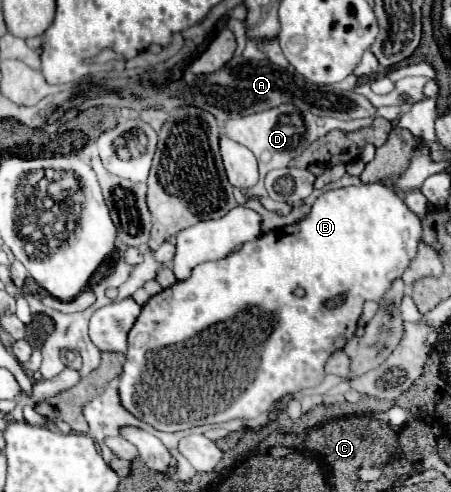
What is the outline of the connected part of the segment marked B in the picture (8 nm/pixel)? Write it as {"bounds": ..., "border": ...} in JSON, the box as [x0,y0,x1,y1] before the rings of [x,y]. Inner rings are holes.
{"bounds":[120,181,422,431],"border":[[[378,181],[378,183],[366,183],[366,185],[356,185],[356,187],[342,187],[342,189],[332,189],[324,191],[316,203],[312,205],[312,211],[298,223],[292,223],[282,229],[274,229],[270,233],[264,233],[260,239],[244,243],[238,251],[230,253],[228,257],[220,261],[210,261],[198,265],[190,279],[178,281],[172,287],[164,289],[162,293],[154,295],[142,309],[138,321],[134,323],[130,335],[128,335],[128,353],[126,353],[126,365],[120,375],[120,399],[122,405],[134,413],[138,419],[150,423],[158,431],[182,431],[190,429],[196,425],[212,425],[212,423],[224,423],[230,419],[254,419],[266,411],[270,411],[270,405],[280,401],[284,395],[292,395],[304,389],[312,389],[322,383],[324,379],[324,365],[328,357],[346,345],[350,337],[354,337],[356,323],[362,315],[362,305],[366,301],[380,301],[382,295],[390,289],[394,279],[400,279],[408,263],[416,257],[416,247],[422,241],[422,223],[416,213],[408,209],[404,203],[404,197],[388,183],[388,181]],[[304,287],[306,295],[304,297],[294,297],[294,289]],[[256,313],[266,319],[266,327],[250,321],[250,315]]]}

